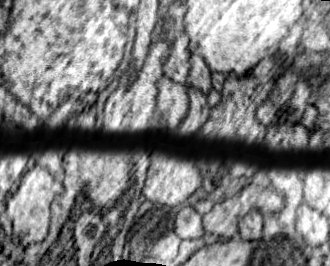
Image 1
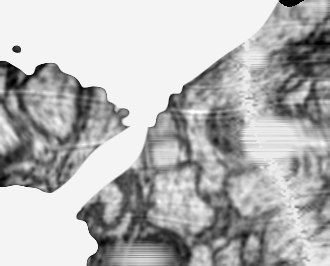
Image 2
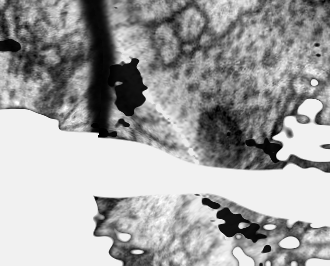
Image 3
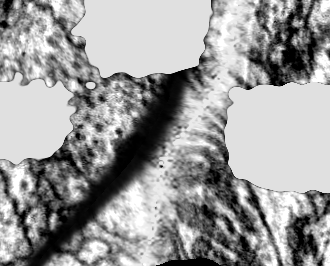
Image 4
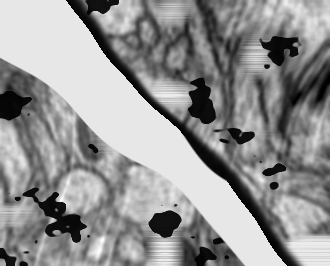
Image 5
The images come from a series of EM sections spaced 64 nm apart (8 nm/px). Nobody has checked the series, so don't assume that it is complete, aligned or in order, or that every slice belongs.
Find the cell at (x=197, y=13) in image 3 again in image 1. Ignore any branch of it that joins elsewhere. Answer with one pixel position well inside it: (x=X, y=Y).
(x=200, y=79)

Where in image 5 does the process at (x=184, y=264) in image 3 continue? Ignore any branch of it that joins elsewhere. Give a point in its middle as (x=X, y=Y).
(x=102, y=245)

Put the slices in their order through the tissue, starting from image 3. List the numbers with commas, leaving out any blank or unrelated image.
3, 4, 5, 2, 1

